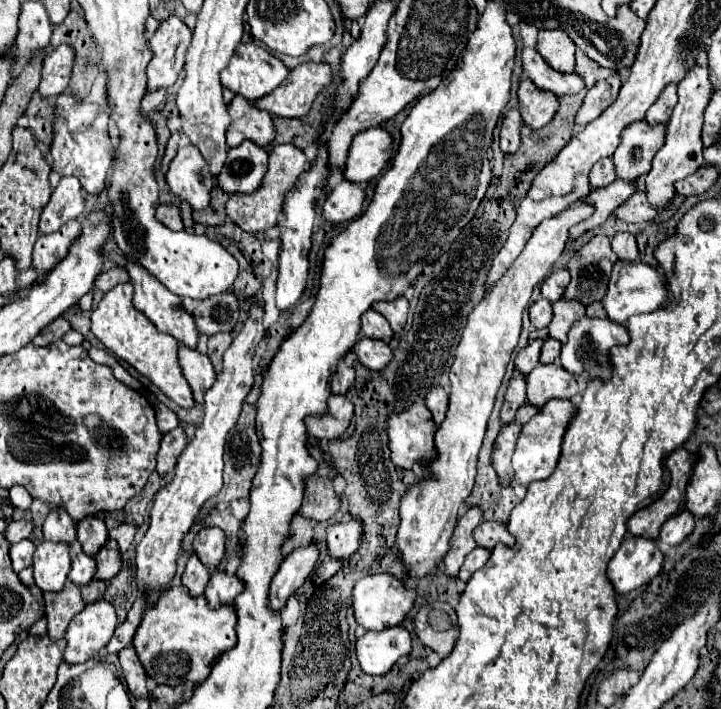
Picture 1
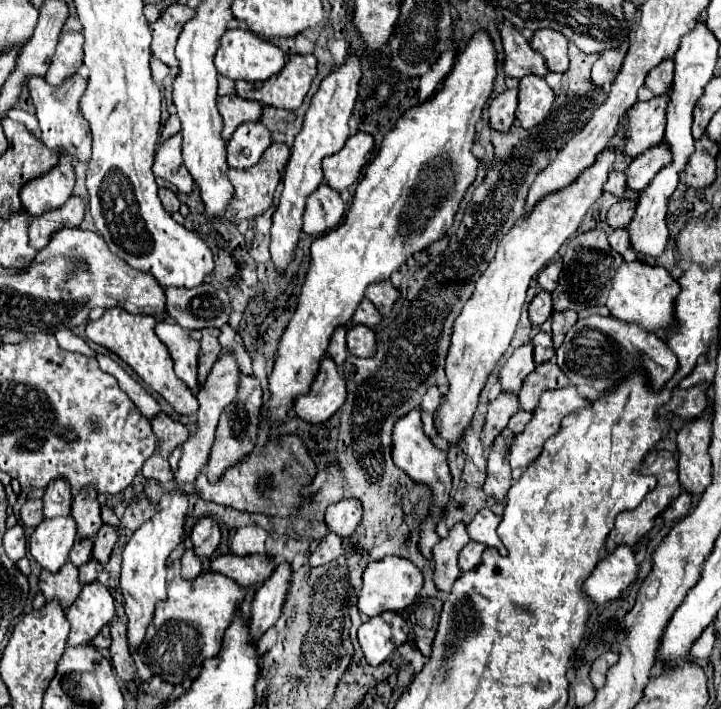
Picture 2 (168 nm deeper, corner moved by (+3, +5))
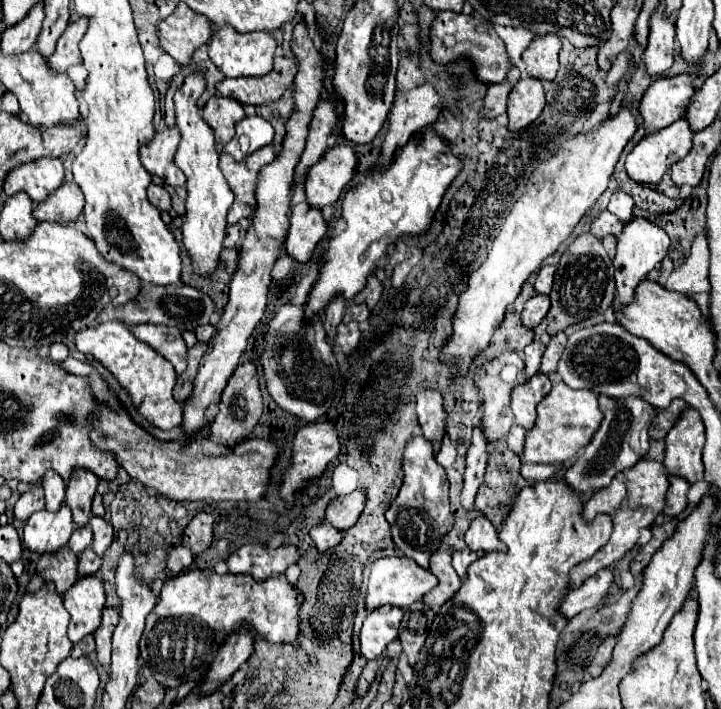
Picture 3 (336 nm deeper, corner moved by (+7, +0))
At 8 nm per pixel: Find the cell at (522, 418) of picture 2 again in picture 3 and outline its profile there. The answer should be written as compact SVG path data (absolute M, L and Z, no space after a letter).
M518 424L512 426L512 430L508 434L508 448L512 452L522 454L522 450L524 450L524 434L526 434L526 430L522 426L518 426Z

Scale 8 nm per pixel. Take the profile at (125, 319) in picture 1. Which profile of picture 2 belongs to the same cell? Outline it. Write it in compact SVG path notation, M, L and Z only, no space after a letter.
M110 307L96 321L88 321L86 337L98 345L104 345L112 353L116 353L122 361L126 361L144 383L148 383L156 393L160 393L180 415L192 415L198 411L198 401L194 393L174 375L172 359L166 345L156 337L156 317L152 315L132 315L122 307Z

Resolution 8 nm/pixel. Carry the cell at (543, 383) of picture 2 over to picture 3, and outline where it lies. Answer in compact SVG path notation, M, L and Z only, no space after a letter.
M536 374L528 382L516 386L512 390L512 412L516 416L516 424L520 424L524 430L530 430L536 420L536 406L542 402L542 398L550 392L552 382L546 374Z

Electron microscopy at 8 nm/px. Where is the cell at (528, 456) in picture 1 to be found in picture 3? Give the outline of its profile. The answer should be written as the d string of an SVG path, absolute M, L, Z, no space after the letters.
M556 380L550 394L538 406L536 426L526 432L522 462L562 464L564 460L574 458L592 440L602 418L598 396L592 390L572 390L570 386L564 386L564 382Z

